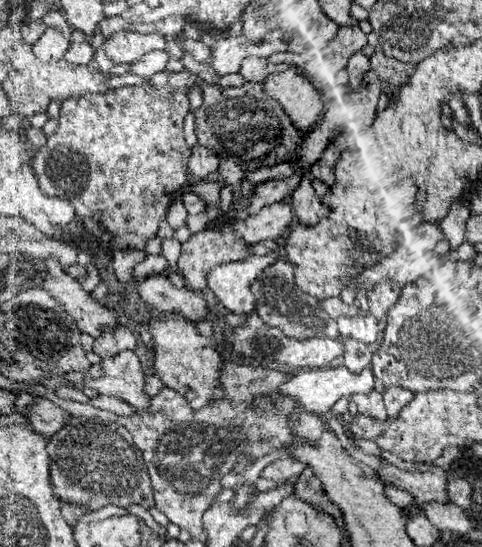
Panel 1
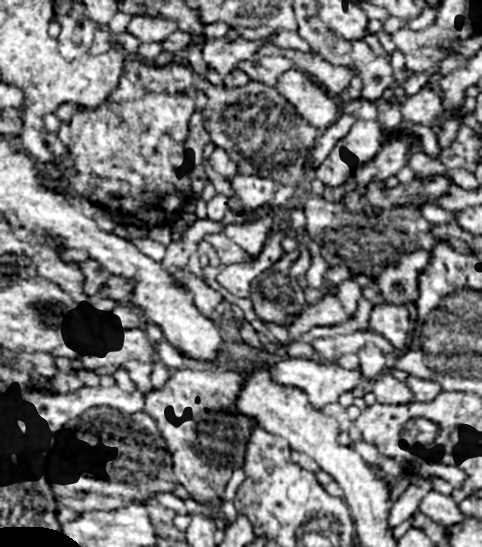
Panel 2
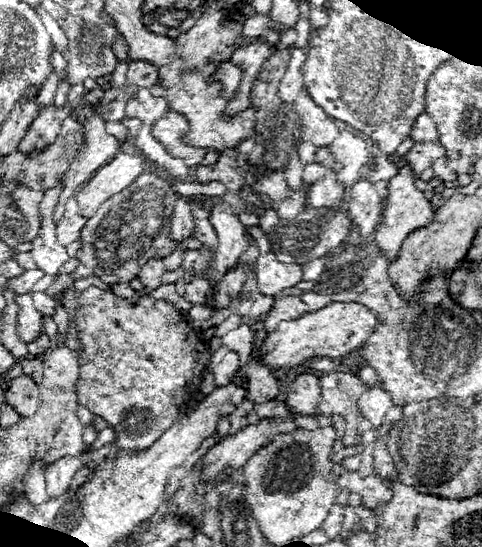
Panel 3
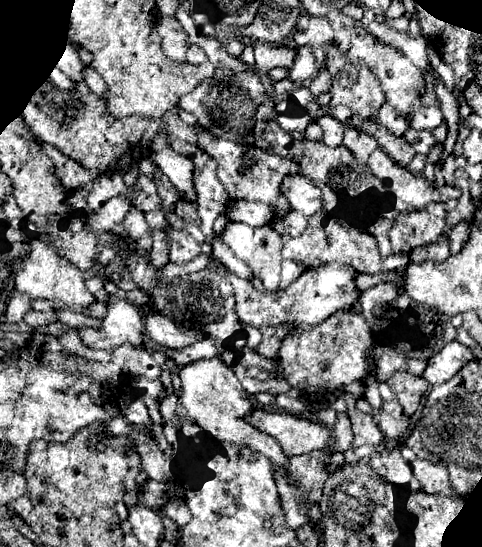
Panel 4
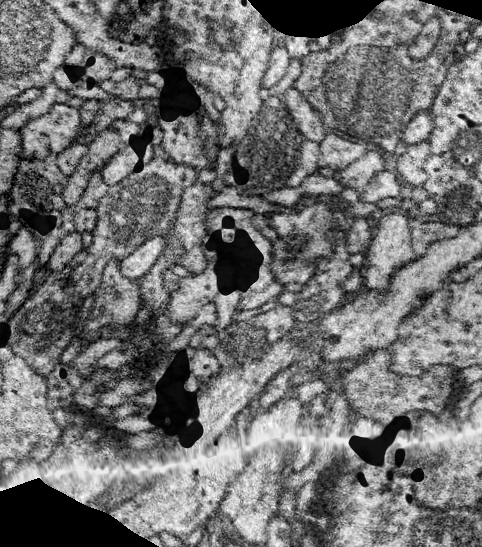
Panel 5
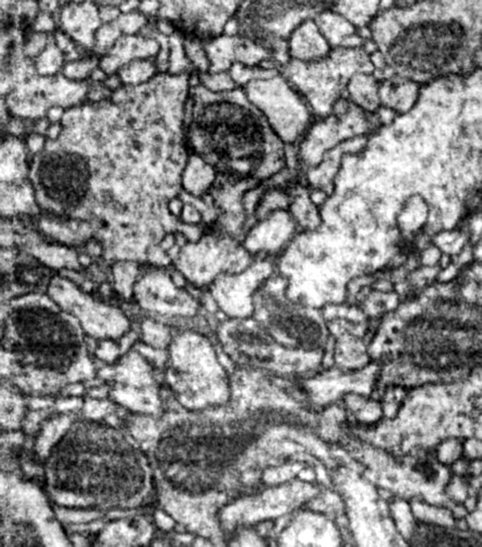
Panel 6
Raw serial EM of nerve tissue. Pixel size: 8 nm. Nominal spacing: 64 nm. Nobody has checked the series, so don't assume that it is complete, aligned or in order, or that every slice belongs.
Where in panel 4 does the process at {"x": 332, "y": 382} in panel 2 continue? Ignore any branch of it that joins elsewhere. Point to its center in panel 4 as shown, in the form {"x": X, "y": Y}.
{"x": 297, "y": 435}

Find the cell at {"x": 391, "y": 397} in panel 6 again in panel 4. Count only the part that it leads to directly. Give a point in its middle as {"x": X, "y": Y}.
{"x": 433, "y": 478}

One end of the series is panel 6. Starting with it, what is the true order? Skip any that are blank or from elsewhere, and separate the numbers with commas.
6, 1, 3, 2, 5, 4

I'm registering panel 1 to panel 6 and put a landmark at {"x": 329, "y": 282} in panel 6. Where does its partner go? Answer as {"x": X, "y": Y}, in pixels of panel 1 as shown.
{"x": 334, "y": 275}

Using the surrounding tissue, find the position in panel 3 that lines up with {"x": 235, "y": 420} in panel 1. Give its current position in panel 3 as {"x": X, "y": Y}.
{"x": 416, "y": 293}

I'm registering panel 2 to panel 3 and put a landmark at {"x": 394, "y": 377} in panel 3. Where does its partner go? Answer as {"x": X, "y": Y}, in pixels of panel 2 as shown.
{"x": 171, "y": 397}

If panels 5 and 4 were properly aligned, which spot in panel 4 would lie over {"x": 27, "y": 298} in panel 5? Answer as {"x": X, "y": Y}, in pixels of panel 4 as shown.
{"x": 256, "y": 85}

